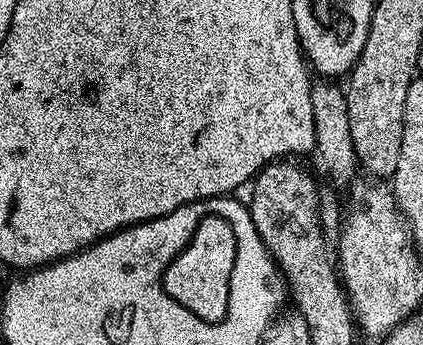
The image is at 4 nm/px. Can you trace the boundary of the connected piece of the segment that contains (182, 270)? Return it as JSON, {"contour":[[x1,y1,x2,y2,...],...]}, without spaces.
{"contour":[[206,214,195,224,189,245,166,267,162,287,197,320,218,323,226,317,235,257,236,237,231,225,219,215]]}

